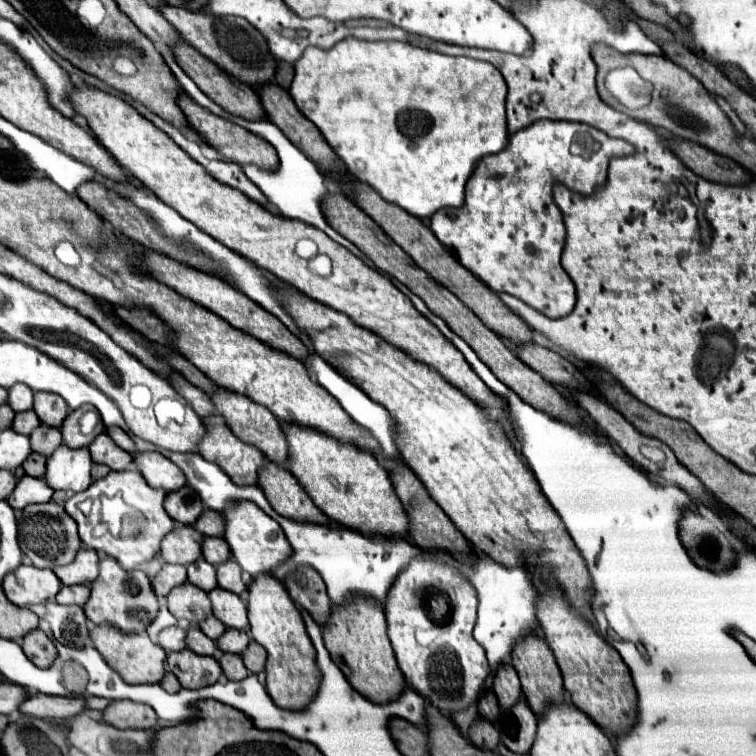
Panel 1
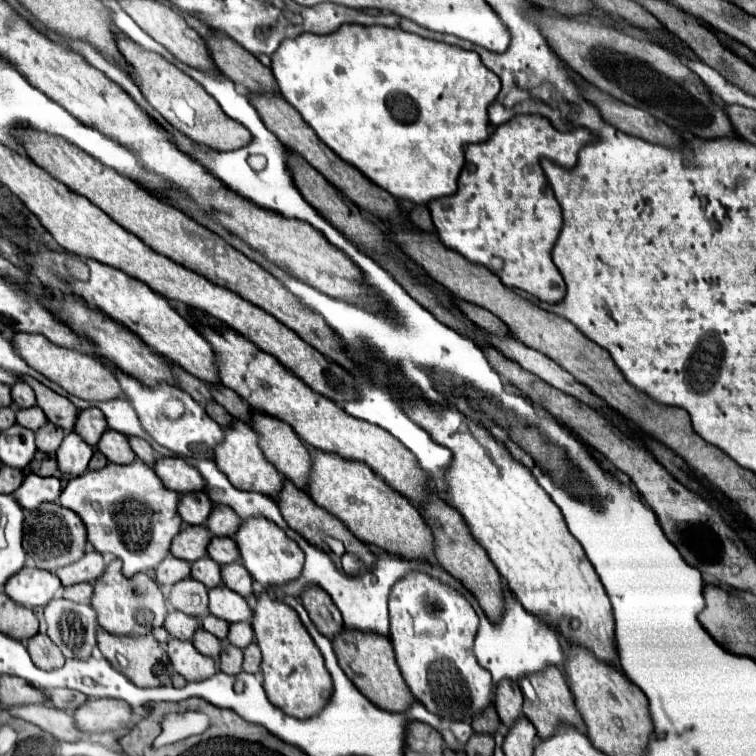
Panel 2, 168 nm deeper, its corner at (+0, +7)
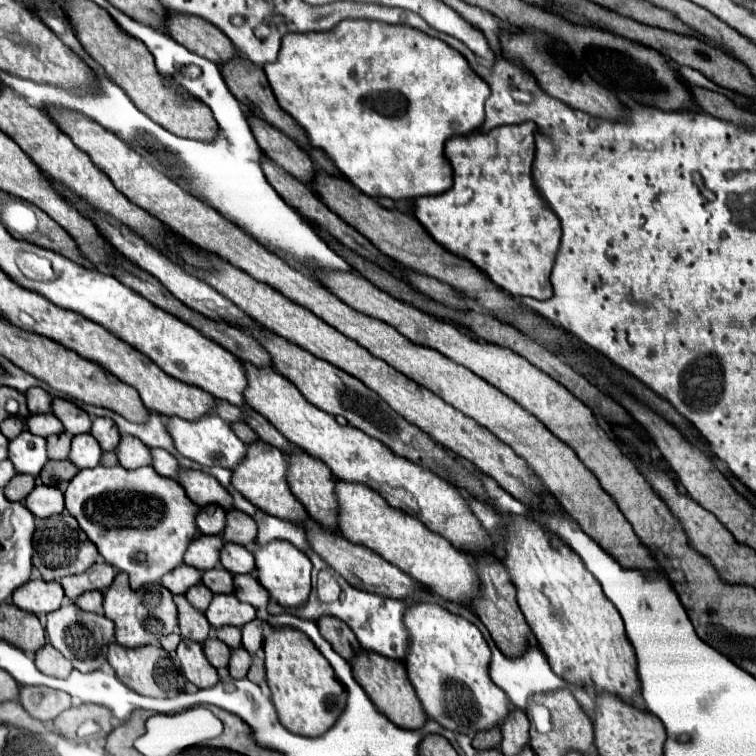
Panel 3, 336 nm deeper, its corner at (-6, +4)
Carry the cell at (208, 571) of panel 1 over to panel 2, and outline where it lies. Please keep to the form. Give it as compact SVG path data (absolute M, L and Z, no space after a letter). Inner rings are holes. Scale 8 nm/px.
M204 556L196 562L192 562L192 578L202 582L206 588L220 586L222 584L220 564L214 564L214 560L210 560L210 556Z

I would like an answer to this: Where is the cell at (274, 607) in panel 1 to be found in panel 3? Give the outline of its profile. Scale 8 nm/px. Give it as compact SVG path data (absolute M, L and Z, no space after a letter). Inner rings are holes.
M274 629L264 641L266 653L266 677L272 691L272 703L276 707L280 723L292 733L304 737L320 737L340 717L346 705L346 689L336 679L328 661L308 643L302 631Z

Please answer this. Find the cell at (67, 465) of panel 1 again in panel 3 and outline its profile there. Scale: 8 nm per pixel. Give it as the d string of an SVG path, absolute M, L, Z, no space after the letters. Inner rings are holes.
M74 435L72 439L72 451L70 451L70 461L76 463L78 469L86 469L86 467L96 467L100 463L102 457L102 449L98 445L98 441L90 435Z

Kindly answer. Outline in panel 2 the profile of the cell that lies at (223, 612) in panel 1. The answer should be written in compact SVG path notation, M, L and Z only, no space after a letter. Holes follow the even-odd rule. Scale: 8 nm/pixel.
M224 584L210 590L210 612L230 624L252 618L252 610L246 600Z

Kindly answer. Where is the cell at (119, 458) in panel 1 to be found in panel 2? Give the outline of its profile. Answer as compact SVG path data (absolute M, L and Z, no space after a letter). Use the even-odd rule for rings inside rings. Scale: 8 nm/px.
M106 430L98 442L98 450L114 464L130 464L136 456L128 444L128 438L120 432Z

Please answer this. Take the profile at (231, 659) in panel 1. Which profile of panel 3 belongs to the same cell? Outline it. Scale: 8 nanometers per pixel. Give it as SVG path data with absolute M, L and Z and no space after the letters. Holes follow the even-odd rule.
M238 647L236 651L232 651L232 657L230 657L230 675L234 679L246 677L246 673L250 669L250 663L252 663L250 653L244 647Z

